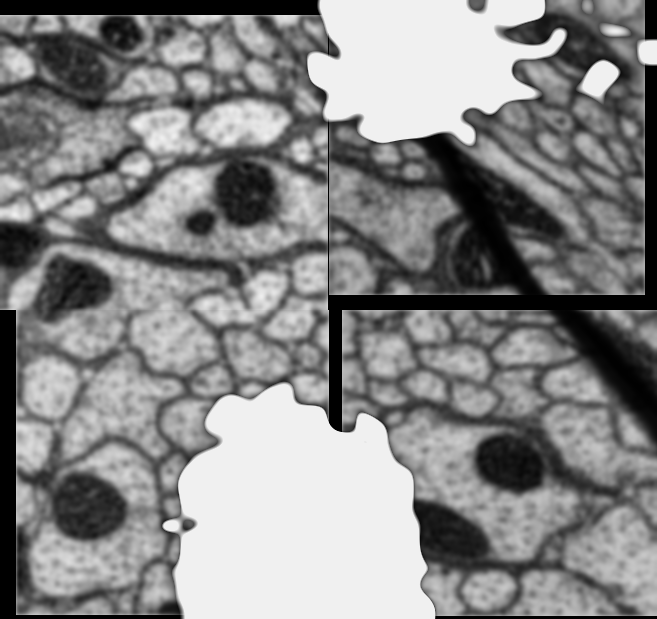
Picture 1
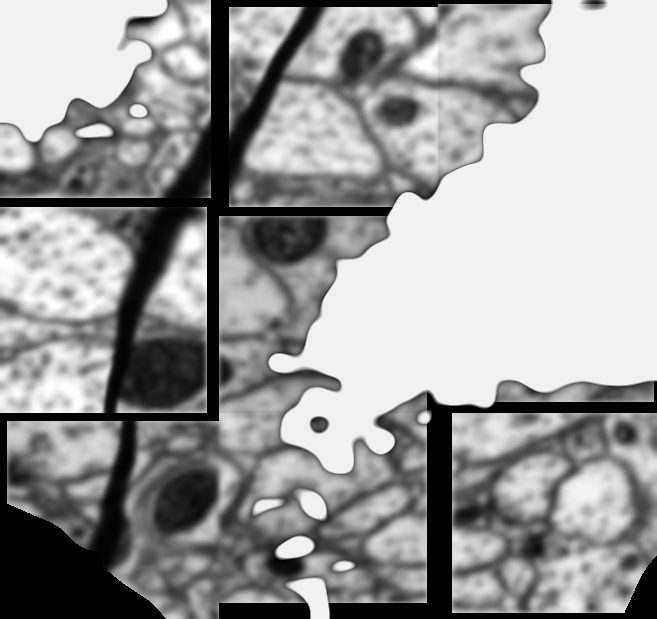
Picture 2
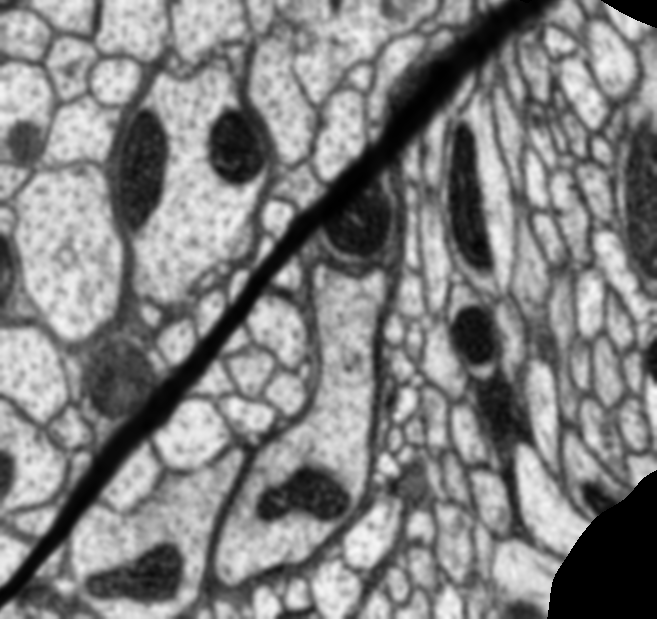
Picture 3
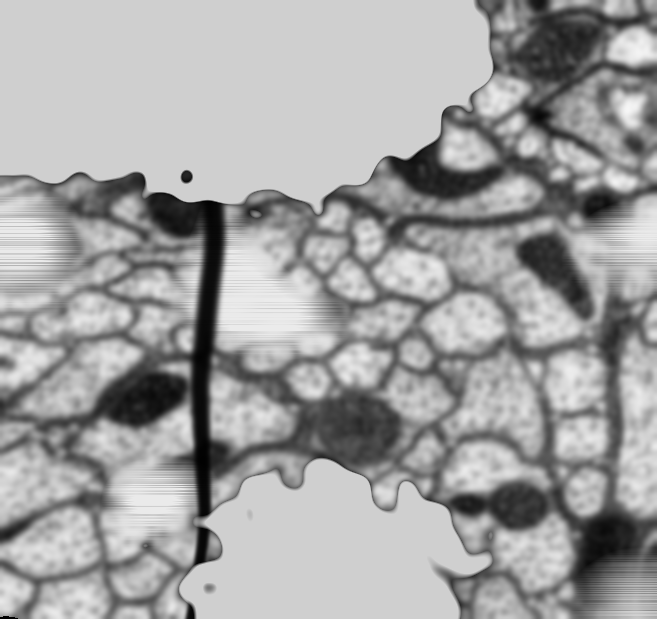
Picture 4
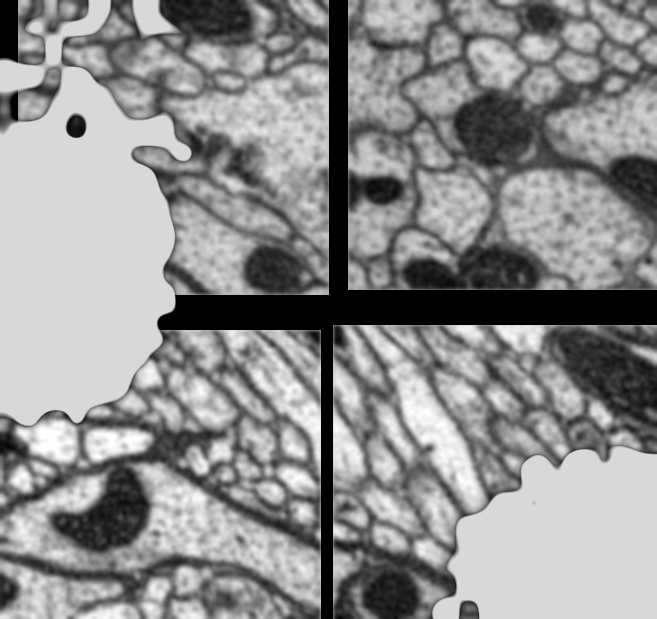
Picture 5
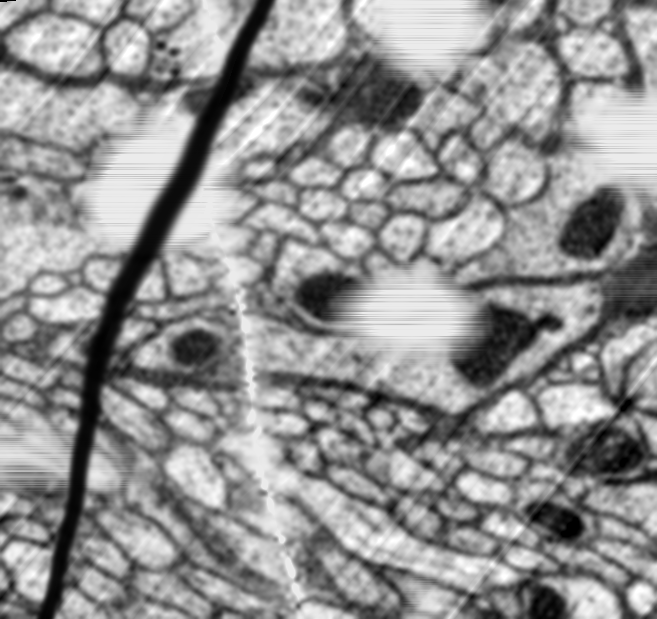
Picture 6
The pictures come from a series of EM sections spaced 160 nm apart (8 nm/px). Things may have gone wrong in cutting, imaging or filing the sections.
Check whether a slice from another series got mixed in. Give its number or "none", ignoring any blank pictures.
2

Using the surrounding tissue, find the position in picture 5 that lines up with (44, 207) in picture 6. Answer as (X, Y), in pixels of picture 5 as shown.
(211, 156)

